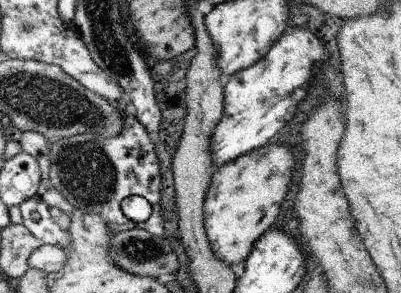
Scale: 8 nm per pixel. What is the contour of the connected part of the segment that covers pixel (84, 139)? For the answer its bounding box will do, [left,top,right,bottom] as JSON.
[50,102,164,237]

